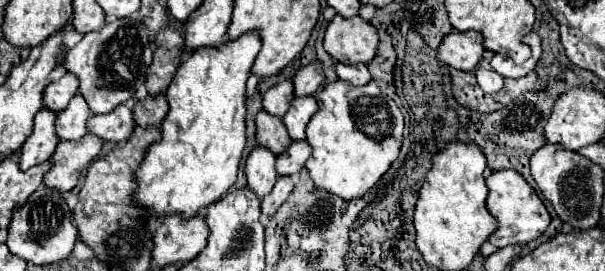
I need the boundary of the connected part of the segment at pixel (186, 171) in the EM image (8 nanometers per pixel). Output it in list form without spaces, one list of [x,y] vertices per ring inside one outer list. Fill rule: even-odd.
[[[247,31],[239,39],[225,41],[219,47],[201,47],[193,51],[175,71],[165,95],[171,109],[161,123],[163,139],[147,149],[145,161],[141,163],[143,167],[135,171],[135,179],[139,183],[137,201],[149,209],[145,211],[147,219],[171,213],[183,213],[183,217],[193,217],[195,213],[199,213],[201,207],[207,207],[221,199],[227,193],[227,189],[235,183],[243,149],[247,145],[245,83],[251,75],[251,67],[257,59],[259,47],[259,31]]]

